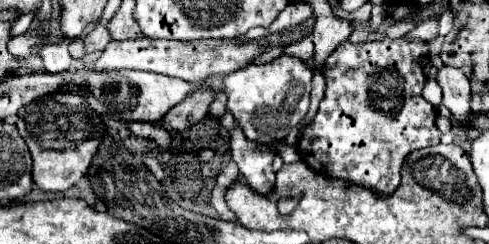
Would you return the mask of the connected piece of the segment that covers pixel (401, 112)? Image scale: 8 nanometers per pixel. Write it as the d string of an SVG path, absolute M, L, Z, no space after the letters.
M384 38L384 40L378 40L378 42L362 42L362 44L352 44L352 42L342 42L324 62L324 78L326 78L326 92L324 92L324 98L320 102L320 110L314 118L314 122L310 126L304 128L300 140L298 140L298 150L300 150L300 158L316 172L322 172L322 174L328 174L332 178L338 178L338 180L344 180L348 184L358 184L370 192L382 192L382 194L390 194L398 188L400 184L400 168L402 168L402 162L404 158L416 150L416 148L426 148L426 146L434 146L440 142L440 130L436 128L436 108L426 102L422 98L422 88L424 88L424 80L426 80L426 74L422 72L422 62L428 58L428 42L424 40L406 40L406 38L398 38L398 40L390 40L390 38Z

